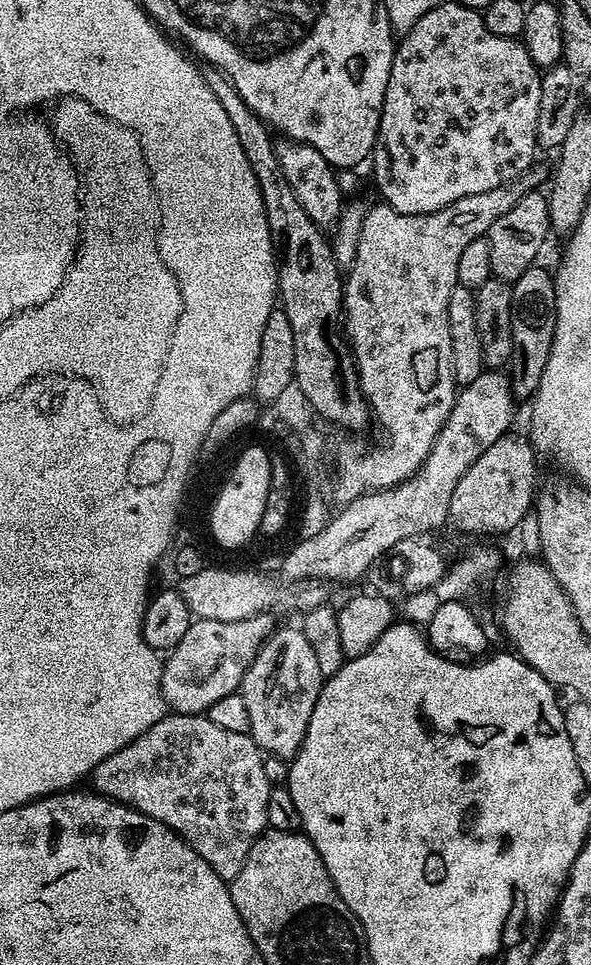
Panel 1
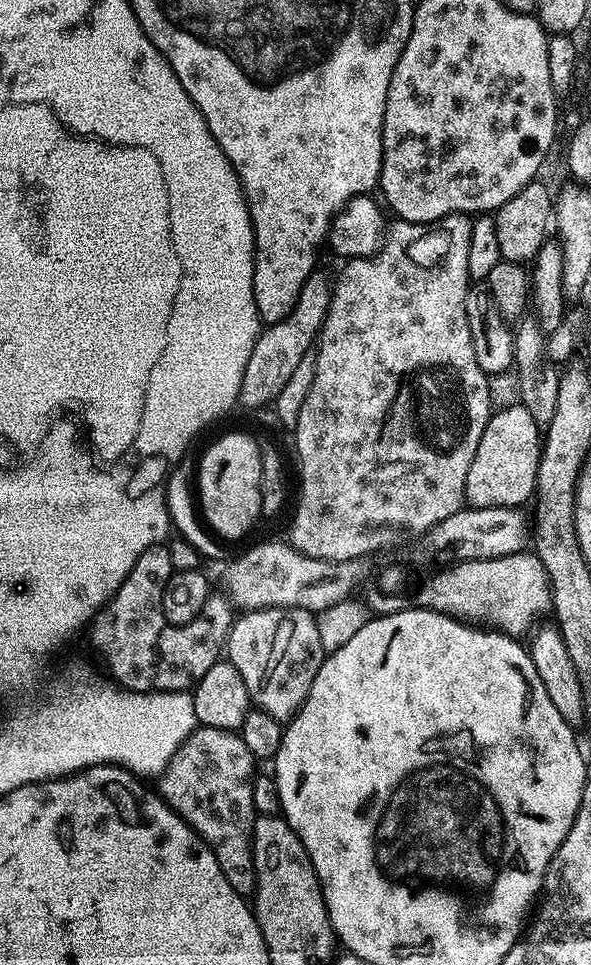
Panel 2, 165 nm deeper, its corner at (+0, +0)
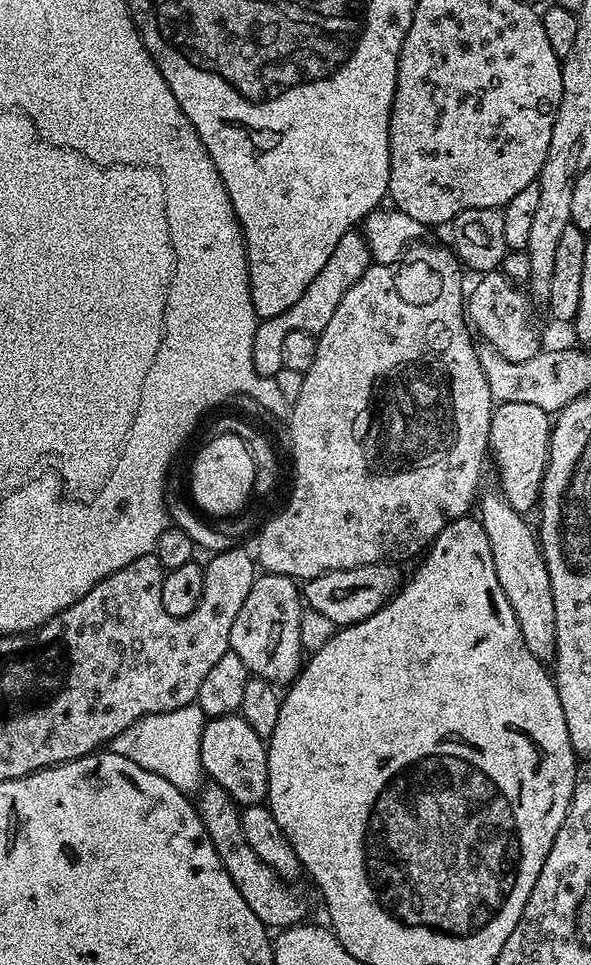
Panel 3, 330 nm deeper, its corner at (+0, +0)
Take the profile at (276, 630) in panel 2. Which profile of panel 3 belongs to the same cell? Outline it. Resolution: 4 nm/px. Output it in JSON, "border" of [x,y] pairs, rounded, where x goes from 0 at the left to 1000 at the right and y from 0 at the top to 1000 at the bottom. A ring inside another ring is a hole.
{"border":[[[435,596],[423,607],[423,616],[416,616],[416,624],[409,624],[409,632],[403,632],[403,640],[396,640],[396,649],[389,653],[389,675],[409,682],[425,699],[437,701],[462,711],[492,710],[508,698],[511,673],[504,649],[511,633],[509,622],[509,610],[496,598]]]}

